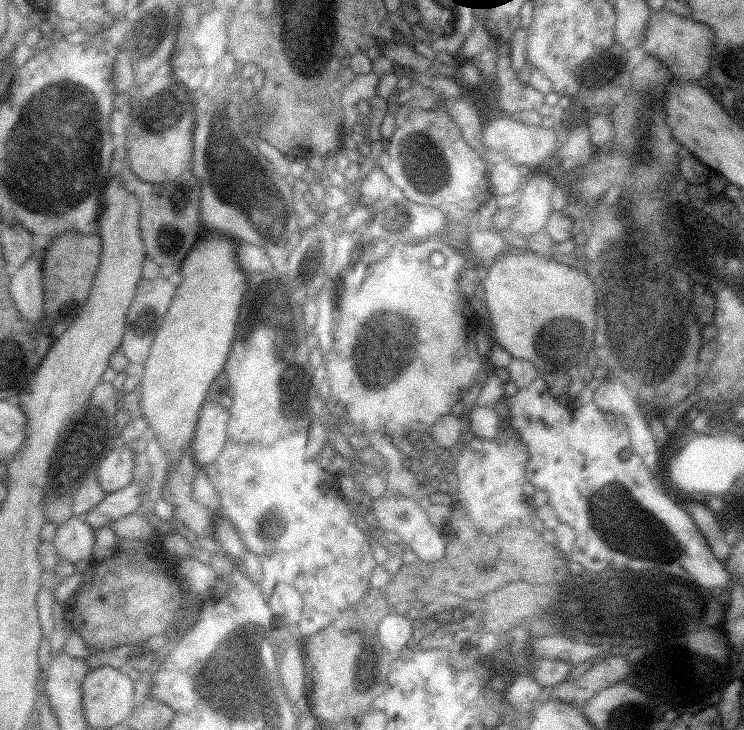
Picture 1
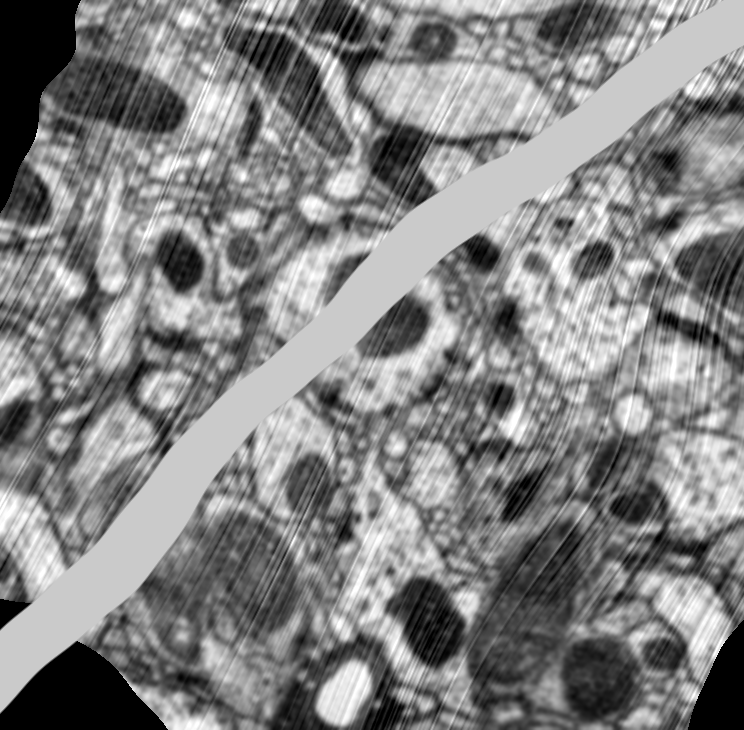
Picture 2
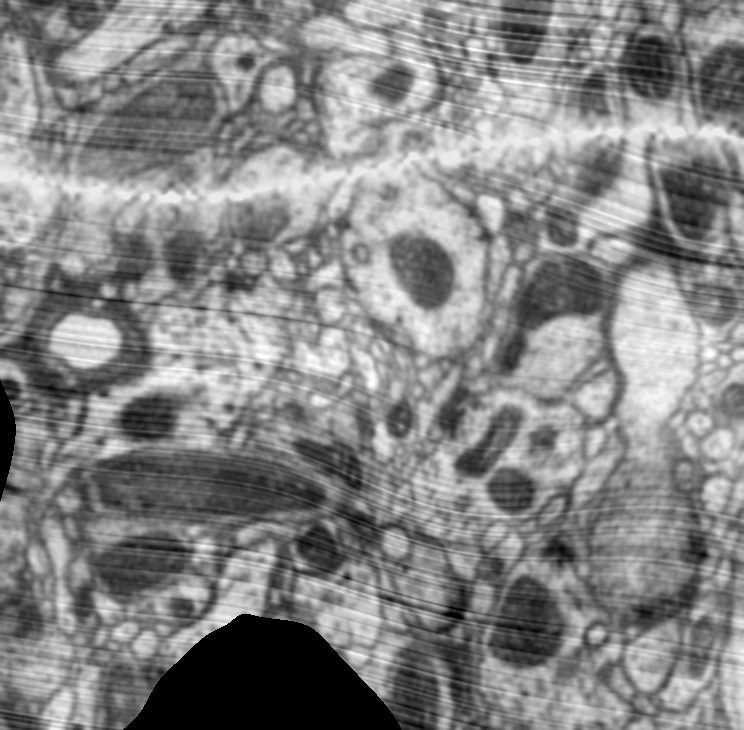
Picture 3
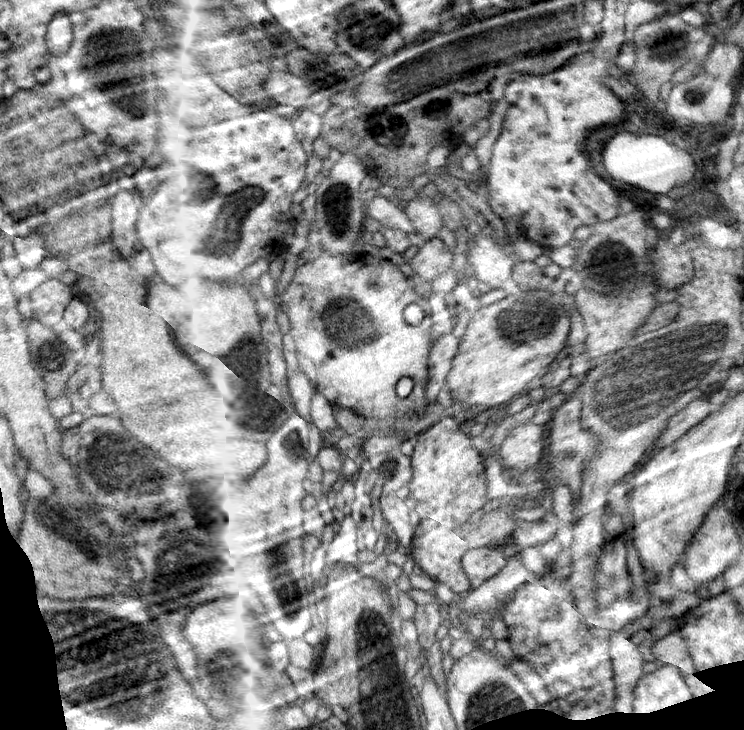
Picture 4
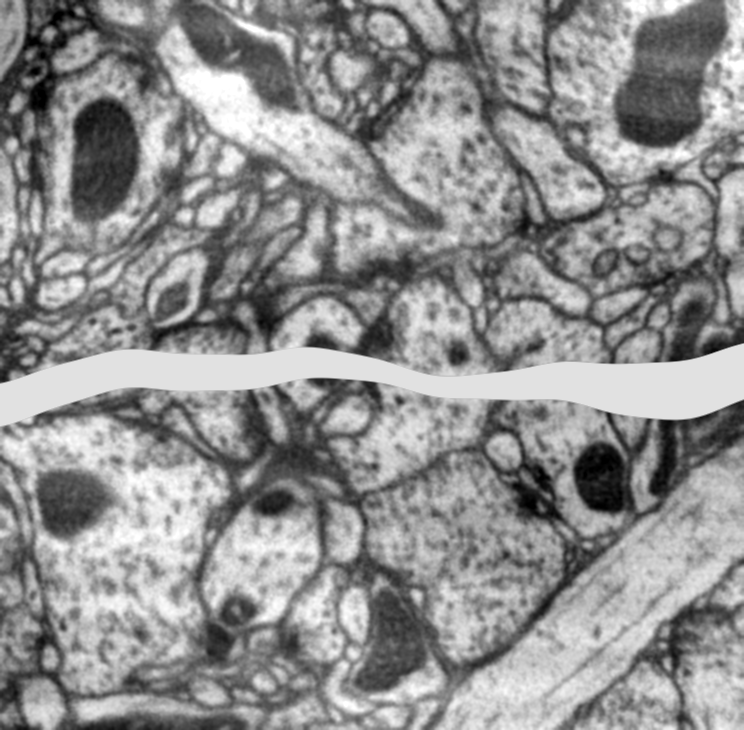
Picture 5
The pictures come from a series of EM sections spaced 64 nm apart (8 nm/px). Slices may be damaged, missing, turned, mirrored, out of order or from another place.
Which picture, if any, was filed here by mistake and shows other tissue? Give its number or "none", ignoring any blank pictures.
5

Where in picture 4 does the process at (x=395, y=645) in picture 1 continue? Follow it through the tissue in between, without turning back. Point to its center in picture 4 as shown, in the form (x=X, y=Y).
(x=283, y=87)

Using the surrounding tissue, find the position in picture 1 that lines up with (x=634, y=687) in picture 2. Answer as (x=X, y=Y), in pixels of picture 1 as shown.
(x=676, y=706)

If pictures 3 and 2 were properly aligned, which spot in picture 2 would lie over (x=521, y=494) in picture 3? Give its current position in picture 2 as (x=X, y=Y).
(x=597, y=252)

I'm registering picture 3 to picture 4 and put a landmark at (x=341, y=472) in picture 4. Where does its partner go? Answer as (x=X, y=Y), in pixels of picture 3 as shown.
(x=512, y=184)

